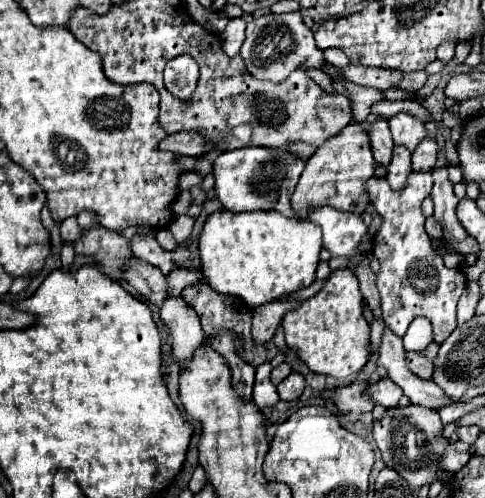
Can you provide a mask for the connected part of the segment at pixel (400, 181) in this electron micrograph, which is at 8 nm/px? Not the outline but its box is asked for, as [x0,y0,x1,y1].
[386,146,412,190]

